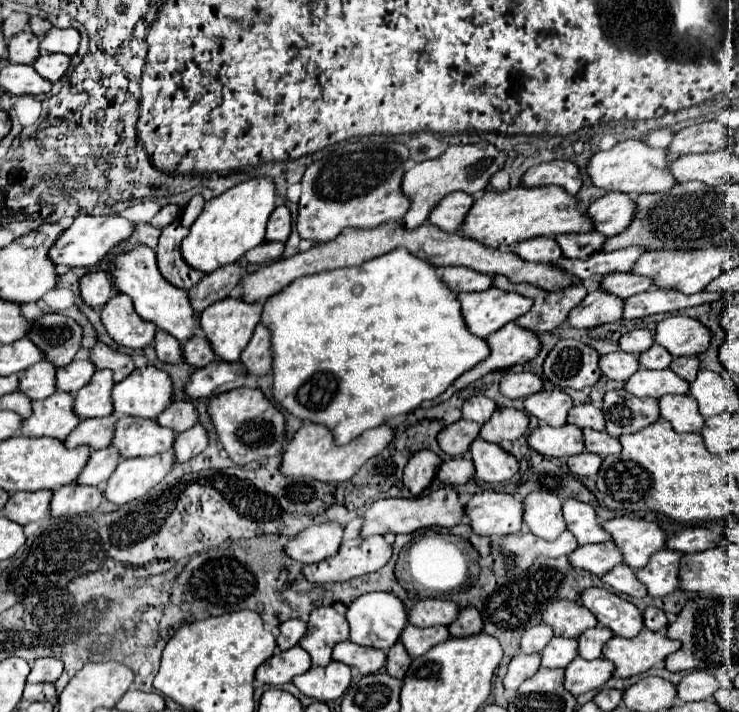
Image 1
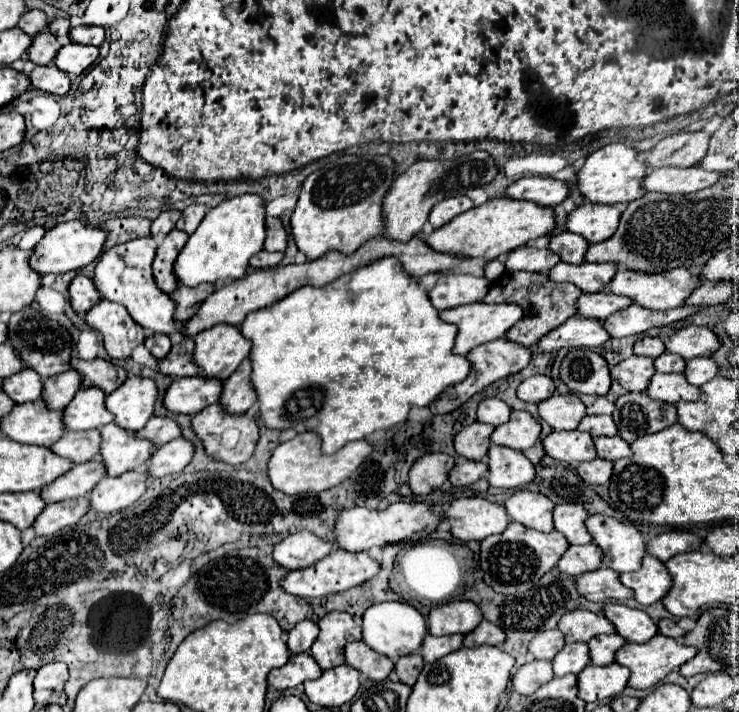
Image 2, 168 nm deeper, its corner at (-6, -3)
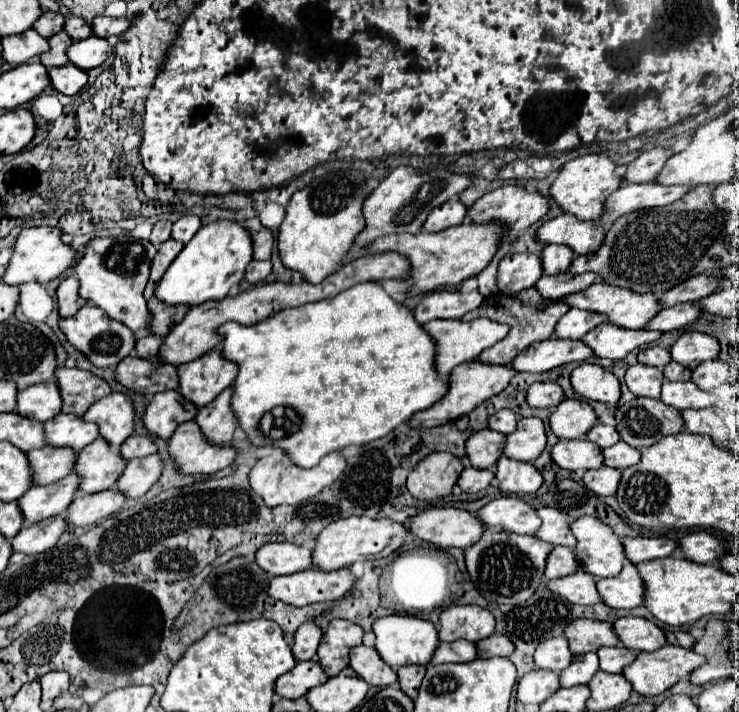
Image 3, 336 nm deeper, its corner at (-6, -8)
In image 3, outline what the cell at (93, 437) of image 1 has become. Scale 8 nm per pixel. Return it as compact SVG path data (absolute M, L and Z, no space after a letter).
M43 447L33 449L27 453L29 461L33 465L33 471L37 473L37 485L47 485L53 481L63 479L71 473L77 461L77 451L71 447Z

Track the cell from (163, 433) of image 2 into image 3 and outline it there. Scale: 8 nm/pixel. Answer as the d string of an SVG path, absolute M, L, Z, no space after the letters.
M131 435L123 445L121 445L121 455L125 459L135 459L135 457L145 457L157 453L157 445L149 435Z

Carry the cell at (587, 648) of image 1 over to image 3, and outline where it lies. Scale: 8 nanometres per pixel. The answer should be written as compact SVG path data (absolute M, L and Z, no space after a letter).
M623 645L601 647L601 649L597 649L597 655L599 655L599 669L607 671L607 673L621 673L623 667L635 659L633 651L629 651Z

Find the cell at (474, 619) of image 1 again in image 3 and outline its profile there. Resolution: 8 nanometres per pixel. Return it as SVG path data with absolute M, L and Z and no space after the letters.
M493 635L485 637L475 643L479 657L509 657L513 653L513 643L505 635Z

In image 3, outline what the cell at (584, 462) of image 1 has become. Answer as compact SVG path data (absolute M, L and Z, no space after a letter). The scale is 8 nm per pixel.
M599 467L593 471L585 471L583 475L583 483L589 491L593 491L595 495L613 495L617 491L621 473L613 467Z

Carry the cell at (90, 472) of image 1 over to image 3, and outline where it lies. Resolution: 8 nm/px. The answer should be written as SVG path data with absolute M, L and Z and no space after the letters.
M69 473L57 483L49 485L33 485L25 497L19 499L19 507L27 523L37 523L53 515L63 515L71 505L79 491L81 477L77 473Z

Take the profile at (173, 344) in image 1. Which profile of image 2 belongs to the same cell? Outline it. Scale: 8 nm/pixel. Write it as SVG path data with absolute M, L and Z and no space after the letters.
M149 332L147 338L145 338L145 346L147 346L147 350L149 350L157 360L161 360L161 358L169 352L169 348L171 348L171 340L169 340L167 334Z

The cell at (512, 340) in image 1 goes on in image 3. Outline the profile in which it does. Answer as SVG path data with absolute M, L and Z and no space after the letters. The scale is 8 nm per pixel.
M479 359L475 361L467 361L467 363L461 363L457 365L457 369L453 369L453 373L449 375L449 393L437 401L435 405L431 405L429 409L425 411L419 411L415 413L411 419L409 419L409 425L411 427L437 427L437 425L445 425L449 421L455 421L467 413L471 413L479 403L487 401L489 397L501 393L509 381L517 375L517 371L511 367L511 365L491 365L491 363L483 363Z

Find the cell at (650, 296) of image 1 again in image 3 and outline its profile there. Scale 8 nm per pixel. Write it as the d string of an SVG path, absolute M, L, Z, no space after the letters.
M601 323L595 329L591 329L583 341L593 349L597 357L607 357L607 359L623 359L627 353L633 349L653 343L661 337L661 331L651 331L651 329L623 329L619 325Z

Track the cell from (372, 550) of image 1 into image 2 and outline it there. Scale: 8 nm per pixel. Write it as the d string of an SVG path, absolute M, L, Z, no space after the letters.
M335 548L323 560L319 560L313 566L287 572L287 576L281 578L281 588L285 588L285 592L289 592L293 596L321 598L327 594L345 592L353 586L359 586L359 584L367 582L369 578L373 578L377 572L379 572L379 564L373 558L369 558L367 552L345 552L341 548Z

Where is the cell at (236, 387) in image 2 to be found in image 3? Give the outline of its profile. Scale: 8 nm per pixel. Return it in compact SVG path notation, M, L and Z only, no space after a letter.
M227 387L195 417L203 435L215 445L227 445L233 439L235 429L239 427L239 419L231 407L231 397L233 397L233 387Z

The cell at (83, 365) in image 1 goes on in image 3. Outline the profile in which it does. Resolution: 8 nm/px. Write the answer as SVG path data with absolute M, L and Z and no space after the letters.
M55 381L33 385L17 395L17 413L27 415L41 423L61 413L61 405L63 405L63 399Z

